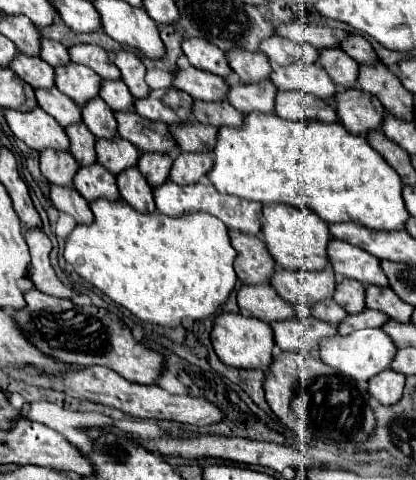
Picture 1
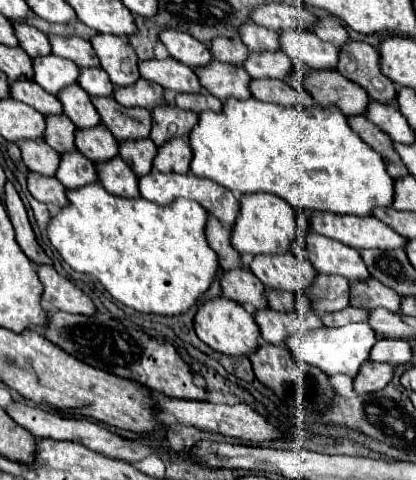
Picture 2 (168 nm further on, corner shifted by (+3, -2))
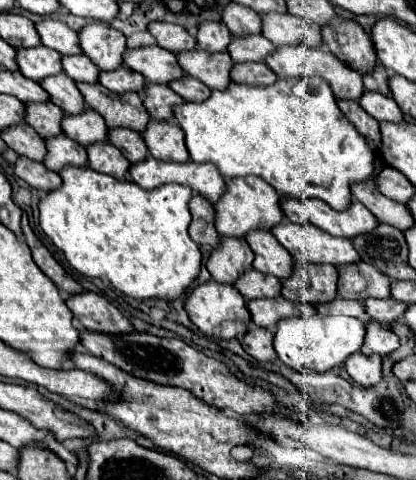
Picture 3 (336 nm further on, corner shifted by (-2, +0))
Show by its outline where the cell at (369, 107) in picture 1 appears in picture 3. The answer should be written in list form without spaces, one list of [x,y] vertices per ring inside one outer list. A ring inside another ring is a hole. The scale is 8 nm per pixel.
[[[279,47],[279,51],[275,51],[275,55],[271,55],[271,59],[267,59],[267,65],[279,75],[279,77],[321,77],[329,83],[329,87],[333,89],[337,99],[353,99],[359,101],[365,87],[363,87],[363,77],[361,73],[349,69],[345,63],[341,63],[335,55],[331,55],[331,51],[327,49],[311,49],[311,47]]]

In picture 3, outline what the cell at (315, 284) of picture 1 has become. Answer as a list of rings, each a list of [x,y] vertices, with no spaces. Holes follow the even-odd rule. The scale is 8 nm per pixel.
[[[253,231],[251,237],[245,239],[255,253],[253,267],[265,275],[273,275],[281,281],[289,279],[293,275],[295,261],[291,253],[273,237],[269,231]]]

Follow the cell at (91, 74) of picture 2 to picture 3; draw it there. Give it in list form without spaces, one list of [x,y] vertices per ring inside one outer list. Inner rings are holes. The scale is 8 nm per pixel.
[[[65,55],[63,71],[77,83],[99,83],[99,67],[87,55]]]

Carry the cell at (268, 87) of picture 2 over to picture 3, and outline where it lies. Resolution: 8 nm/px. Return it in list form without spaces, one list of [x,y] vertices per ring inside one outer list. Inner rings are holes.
[[[239,63],[233,67],[233,81],[255,87],[267,87],[277,81],[277,75],[267,67],[267,63]]]

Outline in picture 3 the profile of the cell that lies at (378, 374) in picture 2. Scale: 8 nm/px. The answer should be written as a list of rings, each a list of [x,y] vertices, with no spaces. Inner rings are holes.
[[[355,353],[351,355],[351,359],[347,359],[345,369],[351,375],[351,379],[363,387],[373,387],[383,379],[383,367],[379,355],[367,357],[363,353]]]

